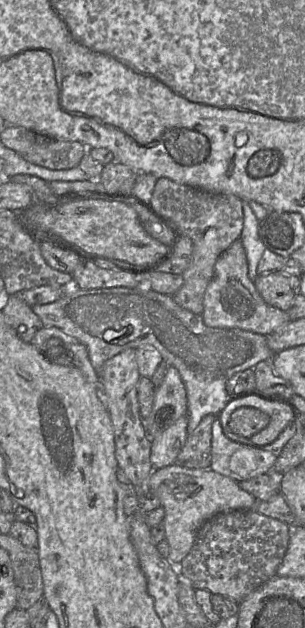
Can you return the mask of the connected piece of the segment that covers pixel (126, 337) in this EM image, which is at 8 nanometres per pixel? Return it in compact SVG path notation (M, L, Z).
M143 281L134 288L79 289L73 294L63 295L52 303L34 305L31 308L45 327L57 327L86 346L91 365L99 378L104 363L118 353L126 349L137 350L144 345L154 346L161 353L163 360L179 371L185 385L188 401L188 433L196 429L204 416L209 414L218 416L224 409L231 399L226 391L226 383L234 374L253 368L260 361L273 356L265 335L239 328L209 327L205 325L201 315L182 308L172 296L153 291L143 284Z

